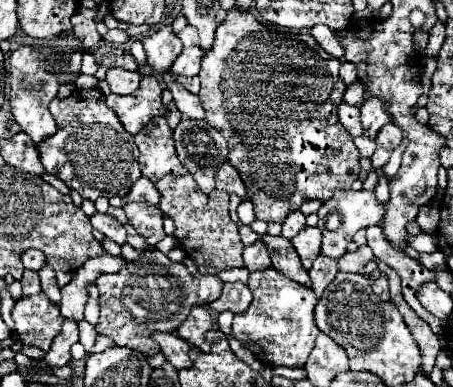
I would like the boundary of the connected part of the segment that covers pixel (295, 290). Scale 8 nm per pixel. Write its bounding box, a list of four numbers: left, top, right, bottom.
[233,268,319,368]

